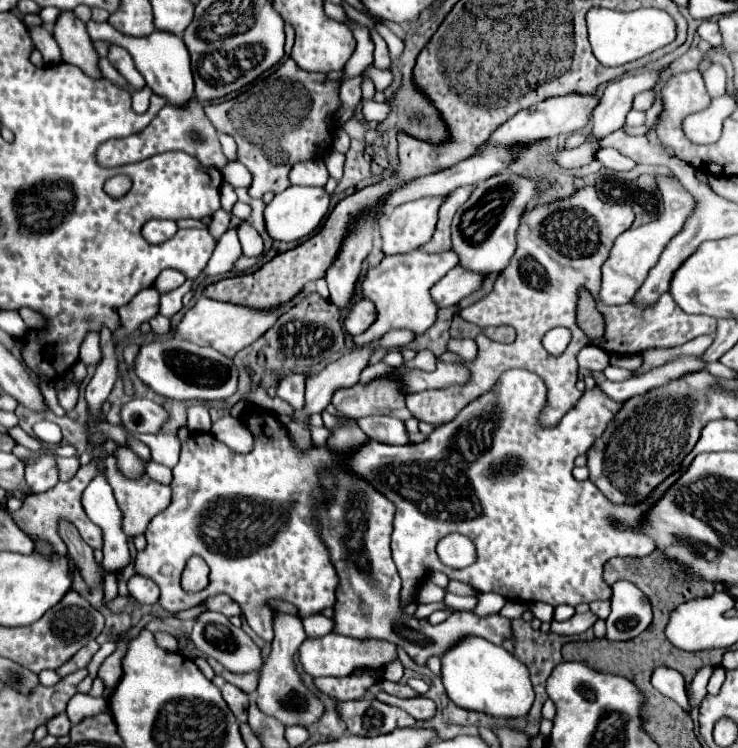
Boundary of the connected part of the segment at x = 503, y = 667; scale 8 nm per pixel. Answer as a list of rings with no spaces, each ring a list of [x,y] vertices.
[[[466,637],[460,645],[444,653],[442,683],[446,687],[448,697],[458,707],[466,711],[486,713],[492,717],[524,717],[528,715],[534,703],[534,691],[528,677],[528,669],[520,661],[516,661],[514,655],[480,637]]]

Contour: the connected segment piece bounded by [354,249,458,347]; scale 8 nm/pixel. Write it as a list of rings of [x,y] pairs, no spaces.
[[[416,249],[402,255],[388,255],[380,265],[370,267],[362,279],[362,295],[376,305],[376,321],[370,325],[370,329],[354,337],[354,347],[370,345],[392,329],[408,329],[416,337],[426,333],[426,329],[436,321],[438,311],[438,307],[430,299],[430,287],[456,265],[458,257],[456,253],[452,253],[452,249],[438,255],[428,255]]]

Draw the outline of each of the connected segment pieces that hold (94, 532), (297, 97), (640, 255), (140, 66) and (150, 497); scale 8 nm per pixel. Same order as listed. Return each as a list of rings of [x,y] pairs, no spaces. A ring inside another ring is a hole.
[[[92,461],[92,463],[88,463],[88,465],[82,465],[82,467],[78,469],[76,477],[70,479],[68,483],[62,483],[62,481],[60,481],[60,483],[56,483],[52,489],[48,489],[48,491],[44,491],[44,493],[28,495],[26,501],[24,501],[24,507],[22,507],[20,511],[16,511],[16,517],[20,517],[20,527],[22,527],[22,531],[24,531],[26,535],[30,535],[32,539],[48,539],[48,541],[52,541],[56,553],[66,555],[66,551],[68,551],[68,549],[66,549],[66,543],[62,541],[62,537],[60,537],[60,533],[58,533],[58,523],[60,523],[60,519],[66,519],[66,521],[70,521],[70,523],[78,529],[78,533],[82,535],[82,539],[84,539],[92,549],[102,549],[102,531],[100,531],[98,525],[94,525],[94,523],[88,519],[88,515],[84,513],[82,503],[80,503],[80,497],[82,497],[84,487],[86,487],[98,473],[100,473],[100,465],[98,465],[98,461]]]
[[[292,59],[280,63],[272,77],[256,83],[236,99],[206,105],[206,117],[214,123],[220,133],[230,133],[238,145],[236,157],[248,167],[254,181],[250,185],[250,197],[262,199],[264,193],[280,193],[288,183],[288,171],[294,163],[322,155],[332,143],[330,117],[338,109],[338,83],[328,81],[324,73],[308,73],[300,69]],[[240,111],[262,111],[272,113],[272,119],[242,119]]]
[[[654,175],[654,179],[656,179],[656,185],[660,189],[664,213],[648,225],[628,229],[628,233],[622,233],[614,241],[610,257],[602,265],[602,285],[600,285],[600,293],[598,293],[598,301],[602,305],[624,305],[632,299],[632,295],[642,285],[648,271],[658,263],[658,257],[664,251],[666,243],[672,239],[674,233],[678,233],[682,229],[688,213],[692,211],[692,205],[694,205],[692,195],[680,185],[680,181],[676,181],[676,177]]]
[[[88,21],[86,29],[88,29],[88,35],[94,41],[104,39],[108,43],[124,47],[132,55],[132,59],[136,63],[136,69],[144,75],[146,85],[156,95],[166,97],[168,103],[180,105],[182,101],[188,101],[188,99],[194,97],[192,95],[194,93],[194,83],[192,83],[192,71],[190,71],[190,57],[188,57],[188,49],[186,49],[182,37],[178,37],[174,33],[168,33],[168,31],[154,31],[146,37],[128,37],[128,35],[122,35],[116,29],[112,29],[108,23],[96,23],[96,21]]]
[[[106,457],[102,461],[102,473],[106,475],[112,491],[114,491],[114,497],[118,501],[118,507],[122,511],[122,529],[128,537],[134,537],[138,533],[144,533],[148,523],[152,521],[154,515],[162,513],[168,505],[170,505],[170,487],[168,485],[162,485],[162,483],[156,483],[152,481],[148,475],[140,475],[136,479],[128,479],[120,469],[118,469],[118,463],[114,457]]]

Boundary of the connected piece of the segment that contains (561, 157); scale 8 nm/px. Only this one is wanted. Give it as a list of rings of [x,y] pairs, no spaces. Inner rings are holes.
[[[586,143],[586,145],[580,145],[576,149],[558,151],[553,156],[553,160],[566,169],[581,168],[582,165],[586,165],[586,163],[590,163],[594,159],[592,155],[596,153],[596,149],[598,149],[596,145]]]

